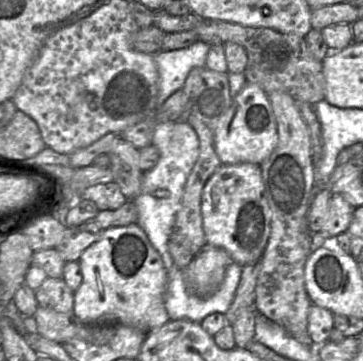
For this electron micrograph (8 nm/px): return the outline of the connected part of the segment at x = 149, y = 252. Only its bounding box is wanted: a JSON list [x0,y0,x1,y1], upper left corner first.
[74,224,170,334]

